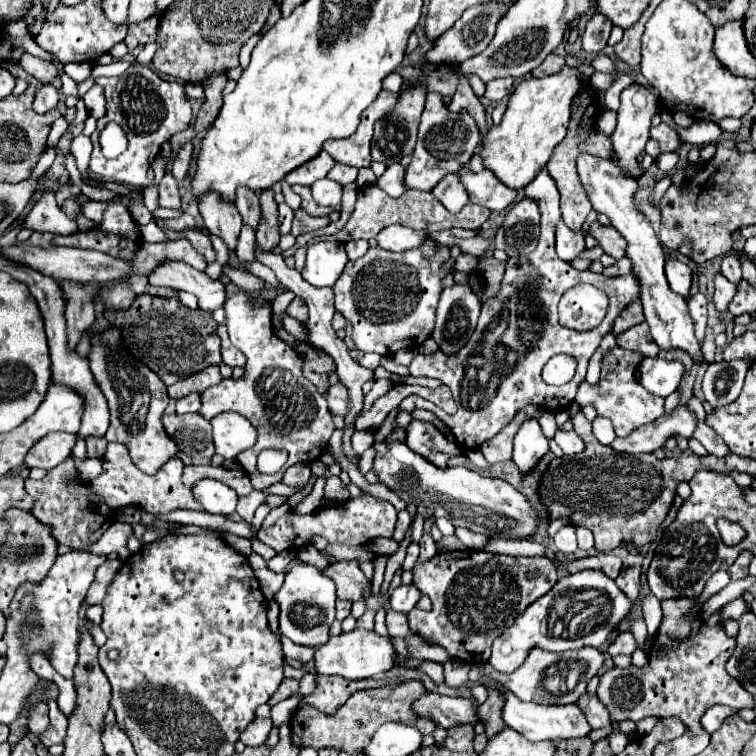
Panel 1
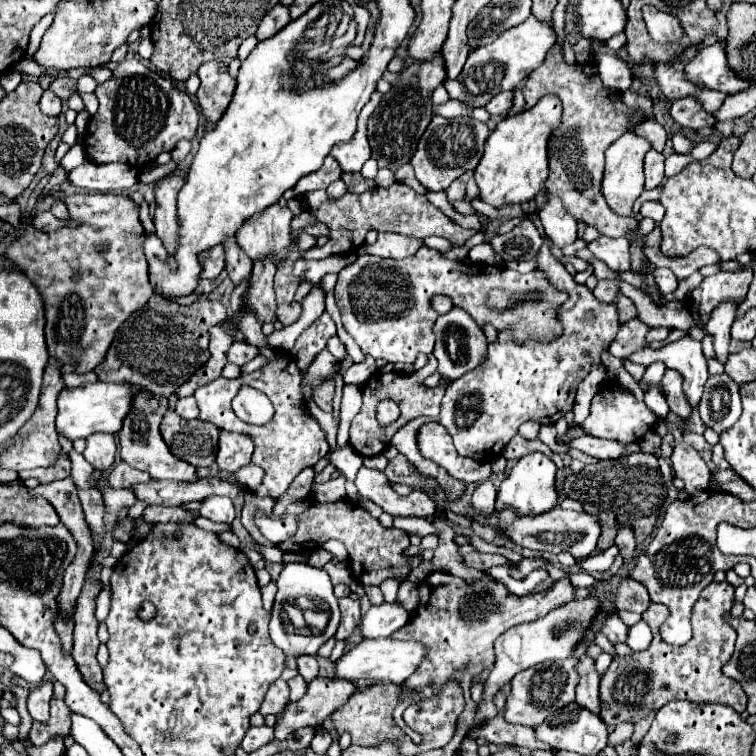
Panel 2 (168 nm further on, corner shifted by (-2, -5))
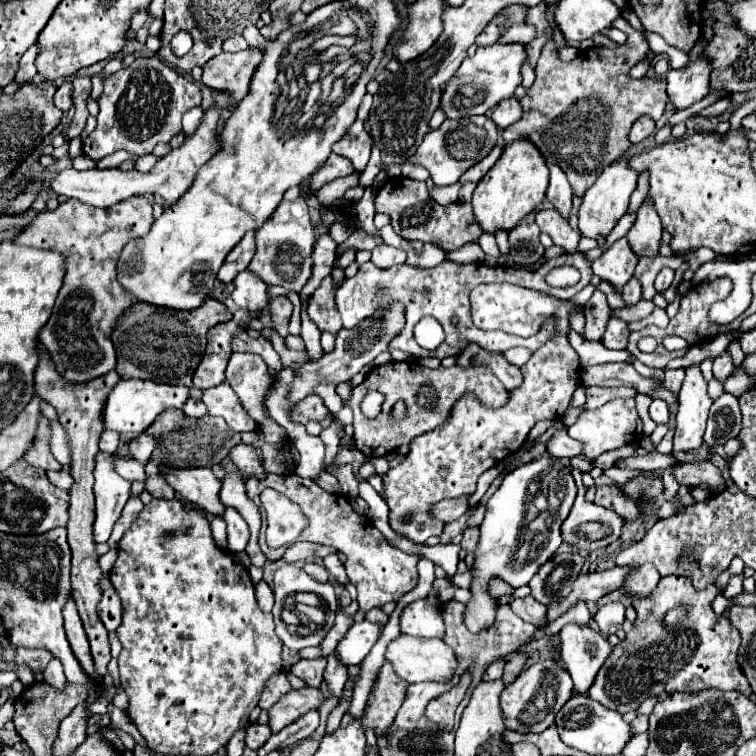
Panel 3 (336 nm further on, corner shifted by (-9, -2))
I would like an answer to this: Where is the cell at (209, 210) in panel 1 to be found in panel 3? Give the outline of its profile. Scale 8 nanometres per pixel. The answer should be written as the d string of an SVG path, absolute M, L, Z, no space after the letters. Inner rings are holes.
M245 271L239 273L233 281L235 291L233 291L233 301L239 309L245 309L249 313L259 313L267 307L267 285L263 281L257 281L253 273Z

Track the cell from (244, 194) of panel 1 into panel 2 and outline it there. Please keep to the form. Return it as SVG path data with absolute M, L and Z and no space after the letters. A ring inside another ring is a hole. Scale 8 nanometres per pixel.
M272 204L242 224L236 232L238 244L252 260L272 258L282 262L288 256L288 246L292 244L290 220L292 212L288 208Z

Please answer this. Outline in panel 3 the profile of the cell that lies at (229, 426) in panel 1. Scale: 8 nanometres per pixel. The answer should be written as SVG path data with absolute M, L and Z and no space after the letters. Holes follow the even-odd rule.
M237 445L231 449L229 453L231 461L237 465L237 469L245 475L245 477L257 477L261 479L265 475L265 469L263 469L263 461L259 457L259 453L251 447L251 445Z

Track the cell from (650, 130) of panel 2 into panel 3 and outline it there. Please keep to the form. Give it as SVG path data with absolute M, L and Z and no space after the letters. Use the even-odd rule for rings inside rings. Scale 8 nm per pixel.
M643 115L643 117L639 117L639 119L633 123L631 133L629 133L629 141L631 141L631 143L639 143L639 141L647 139L653 131L655 131L655 121L653 121L651 117Z

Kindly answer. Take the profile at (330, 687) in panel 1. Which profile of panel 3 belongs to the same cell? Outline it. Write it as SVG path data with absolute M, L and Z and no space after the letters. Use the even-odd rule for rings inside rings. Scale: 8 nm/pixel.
M303 687L299 691L291 689L287 691L281 701L277 701L267 713L269 713L269 727L273 733L279 733L285 725L293 723L301 713L307 713L309 709L317 709L323 703L323 695L319 689Z

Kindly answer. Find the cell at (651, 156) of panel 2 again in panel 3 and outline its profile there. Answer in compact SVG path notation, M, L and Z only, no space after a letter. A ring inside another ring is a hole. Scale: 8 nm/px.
M647 199L637 211L637 219L629 233L625 235L627 243L635 251L637 257L657 257L661 243L661 221L653 209L653 201Z

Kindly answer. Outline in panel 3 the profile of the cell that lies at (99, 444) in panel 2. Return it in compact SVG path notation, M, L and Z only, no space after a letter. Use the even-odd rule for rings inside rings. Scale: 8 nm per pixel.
M99 451L95 465L95 523L93 523L93 541L105 543L111 535L115 521L121 515L121 509L131 497L131 481L125 481L113 473L109 465L111 453Z

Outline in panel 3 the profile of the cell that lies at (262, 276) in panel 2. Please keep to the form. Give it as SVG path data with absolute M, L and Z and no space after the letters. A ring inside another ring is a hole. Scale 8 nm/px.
M237 311L237 315L229 323L215 325L213 329L209 329L205 357L201 359L201 365L193 375L195 387L207 389L225 381L225 367L231 357L231 339L233 339L233 333L241 329L239 319L249 319L249 313Z

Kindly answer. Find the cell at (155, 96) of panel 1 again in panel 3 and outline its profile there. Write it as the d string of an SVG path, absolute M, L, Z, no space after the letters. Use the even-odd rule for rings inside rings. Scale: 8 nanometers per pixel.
M139 57L129 67L103 79L103 95L99 99L101 111L97 115L97 127L85 139L83 153L87 157L91 157L93 161L99 161L105 155L125 149L127 141L141 141L143 145L147 145L147 153L133 153L133 155L137 155L137 157L149 155L151 149L155 147L155 143L159 143L159 141L169 143L171 137L175 137L179 133L183 113L187 113L187 109L193 109L197 105L201 105L201 93L199 93L199 87L195 85L195 81L181 77L177 71L173 71L169 65L165 65L159 57Z

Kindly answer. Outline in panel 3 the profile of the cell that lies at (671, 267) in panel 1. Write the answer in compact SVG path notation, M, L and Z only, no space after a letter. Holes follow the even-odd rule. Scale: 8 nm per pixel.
M663 267L657 273L657 277L655 277L655 289L657 289L657 293L663 293L665 289L669 289L671 283L673 283L673 277L675 277L675 271L669 269L669 267Z

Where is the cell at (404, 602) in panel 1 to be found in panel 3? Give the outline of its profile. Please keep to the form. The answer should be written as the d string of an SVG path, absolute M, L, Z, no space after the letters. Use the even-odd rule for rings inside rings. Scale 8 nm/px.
M367 619L361 621L361 623L353 623L347 629L345 637L335 647L337 661L345 667L361 663L367 657L367 653L371 651L371 647L375 645L375 641L379 639L381 629L383 627L379 627L375 623L369 623Z

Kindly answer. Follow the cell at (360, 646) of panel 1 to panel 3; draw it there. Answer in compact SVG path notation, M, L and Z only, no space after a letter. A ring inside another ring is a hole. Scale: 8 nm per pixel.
M399 635L397 639L393 639L389 643L385 659L393 665L395 673L409 683L421 683L421 681L447 683L447 681L451 681L451 677L457 669L455 651L441 639L417 639L411 635Z

